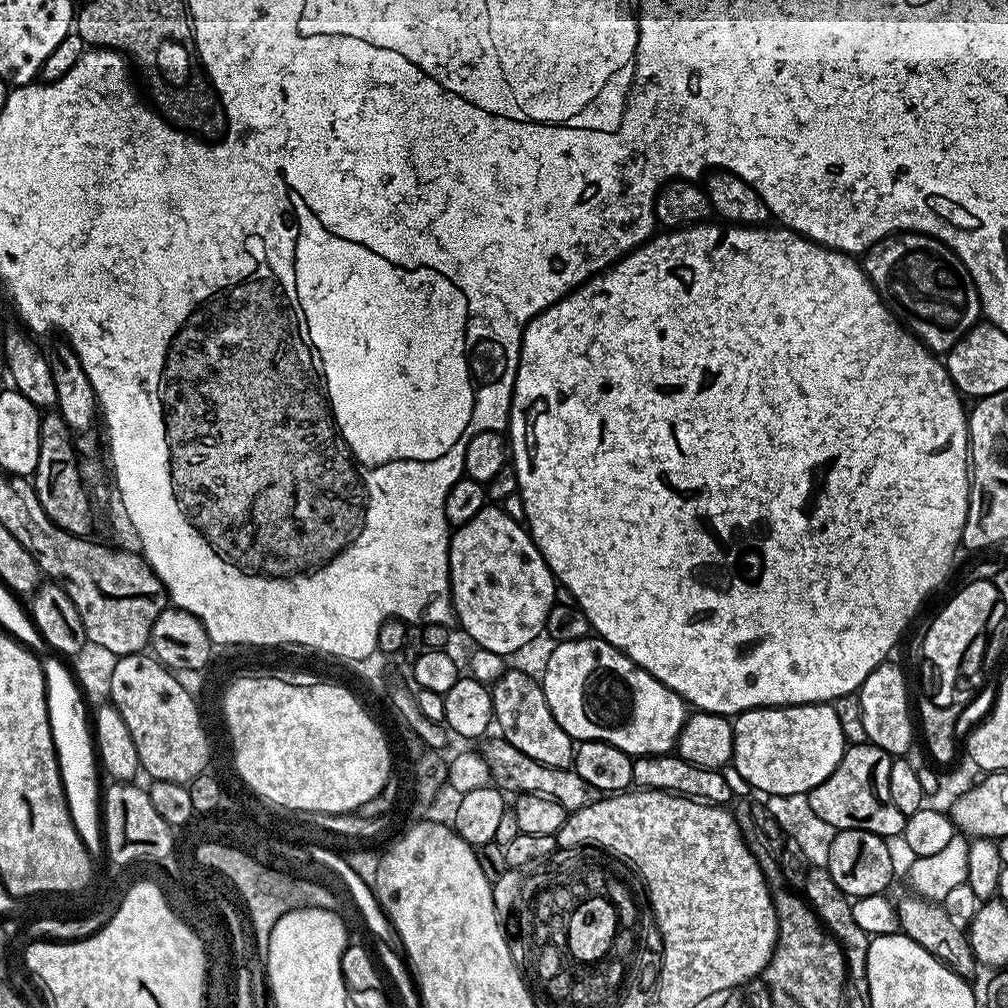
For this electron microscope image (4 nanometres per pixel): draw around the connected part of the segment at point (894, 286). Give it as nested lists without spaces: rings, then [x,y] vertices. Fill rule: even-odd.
[[[898,232],[872,245],[862,256],[862,267],[876,287],[885,304],[894,309],[895,315],[925,344],[933,354],[947,354],[982,316],[980,296],[964,264],[946,245],[919,232]]]

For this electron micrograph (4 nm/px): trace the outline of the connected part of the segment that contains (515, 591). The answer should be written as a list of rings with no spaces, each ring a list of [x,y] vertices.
[[[486,506],[474,514],[470,522],[459,525],[451,533],[448,553],[452,610],[459,627],[477,649],[508,658],[512,652],[521,649],[526,642],[545,631],[547,616],[558,600],[558,581],[523,523],[514,521],[500,506]]]

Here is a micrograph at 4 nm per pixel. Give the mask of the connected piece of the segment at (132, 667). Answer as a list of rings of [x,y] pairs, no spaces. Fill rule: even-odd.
[[[133,654],[130,656],[122,656],[117,659],[112,675],[107,677],[106,684],[112,691],[110,697],[111,703],[118,710],[118,714],[122,716],[122,722],[126,724],[126,730],[130,730],[130,738],[134,738],[134,746],[138,750],[138,758],[140,759],[140,767],[146,773],[149,772],[149,777],[152,780],[165,780],[166,782],[178,782],[179,784],[188,784],[195,776],[203,773],[209,766],[208,764],[208,736],[204,733],[204,724],[200,721],[200,712],[196,709],[197,701],[190,694],[186,694],[178,682],[175,680],[173,673],[168,668],[163,666],[159,660],[152,654]]]

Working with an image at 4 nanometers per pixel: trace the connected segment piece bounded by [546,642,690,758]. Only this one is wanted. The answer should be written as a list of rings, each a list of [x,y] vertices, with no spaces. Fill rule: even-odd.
[[[597,643],[596,665],[589,670],[588,676],[596,684],[609,688],[612,692],[579,692],[568,684],[548,684],[546,688],[549,699],[549,708],[553,712],[563,731],[572,737],[573,741],[601,740],[610,742],[610,746],[618,746],[626,755],[639,758],[641,756],[662,756],[671,753],[676,747],[676,740],[680,737],[680,731],[685,720],[690,715],[689,705],[674,690],[670,690],[658,678],[654,678],[642,666],[638,666],[629,656],[617,652],[607,644]]]

